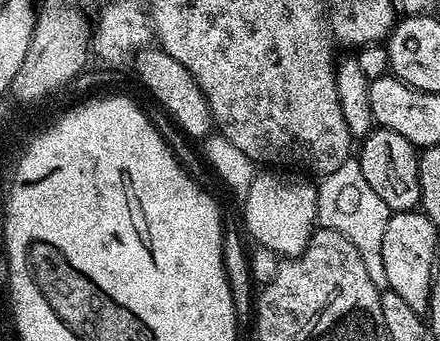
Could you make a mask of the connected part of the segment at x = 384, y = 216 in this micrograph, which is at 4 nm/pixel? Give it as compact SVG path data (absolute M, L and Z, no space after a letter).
M358 158L347 159L341 169L333 169L333 173L318 180L317 213L319 227L333 229L357 245L361 261L365 261L365 269L375 288L381 293L388 290L385 261L381 261L381 240L385 237L385 225L393 212L387 208L385 201L381 201L381 197L377 197L377 193L373 193L369 181L365 181L365 173L361 173Z

